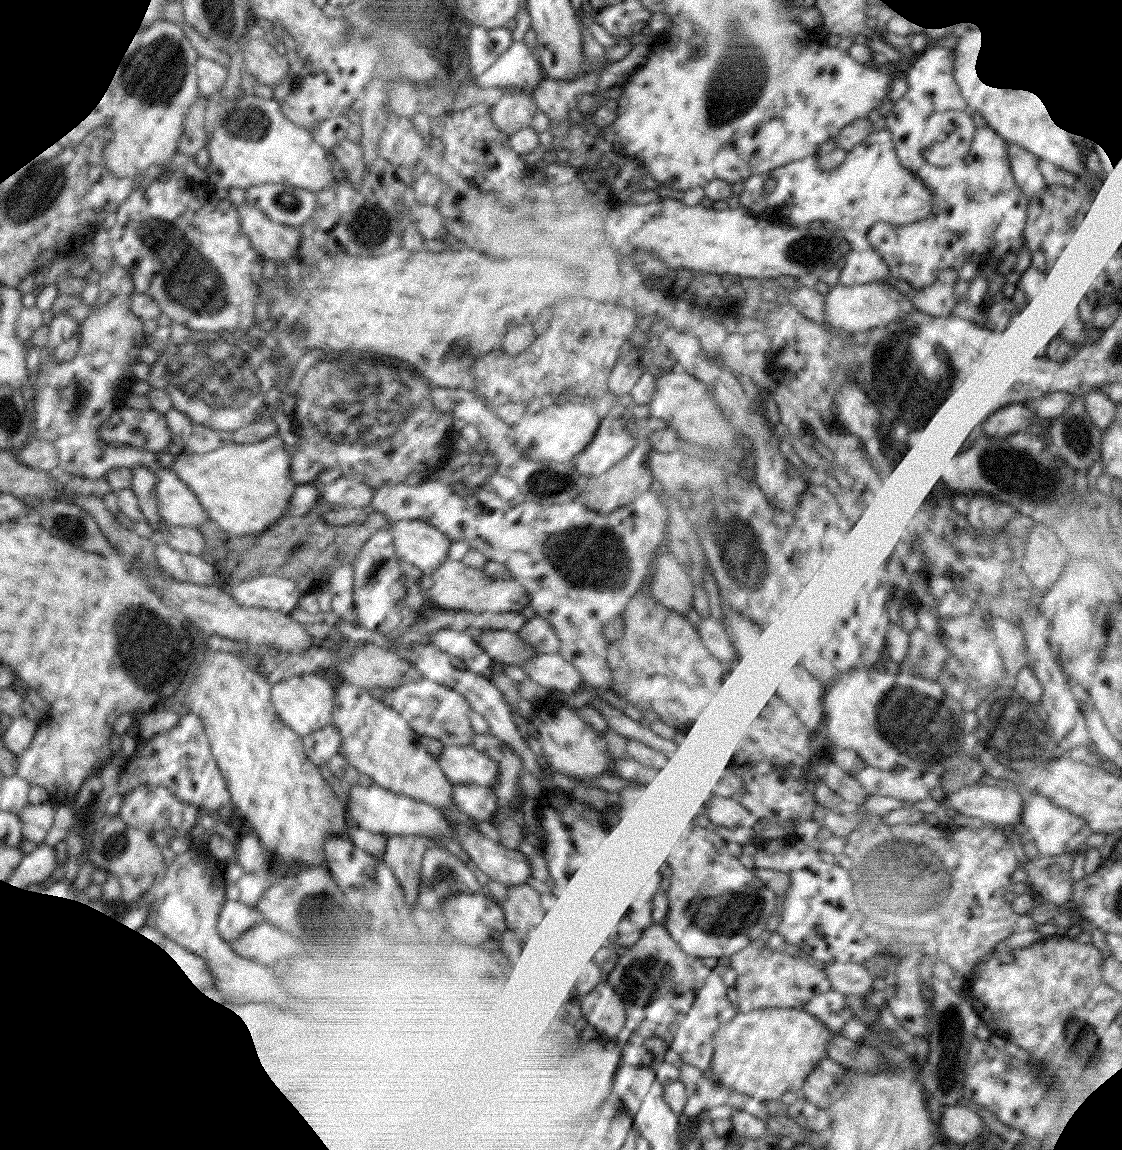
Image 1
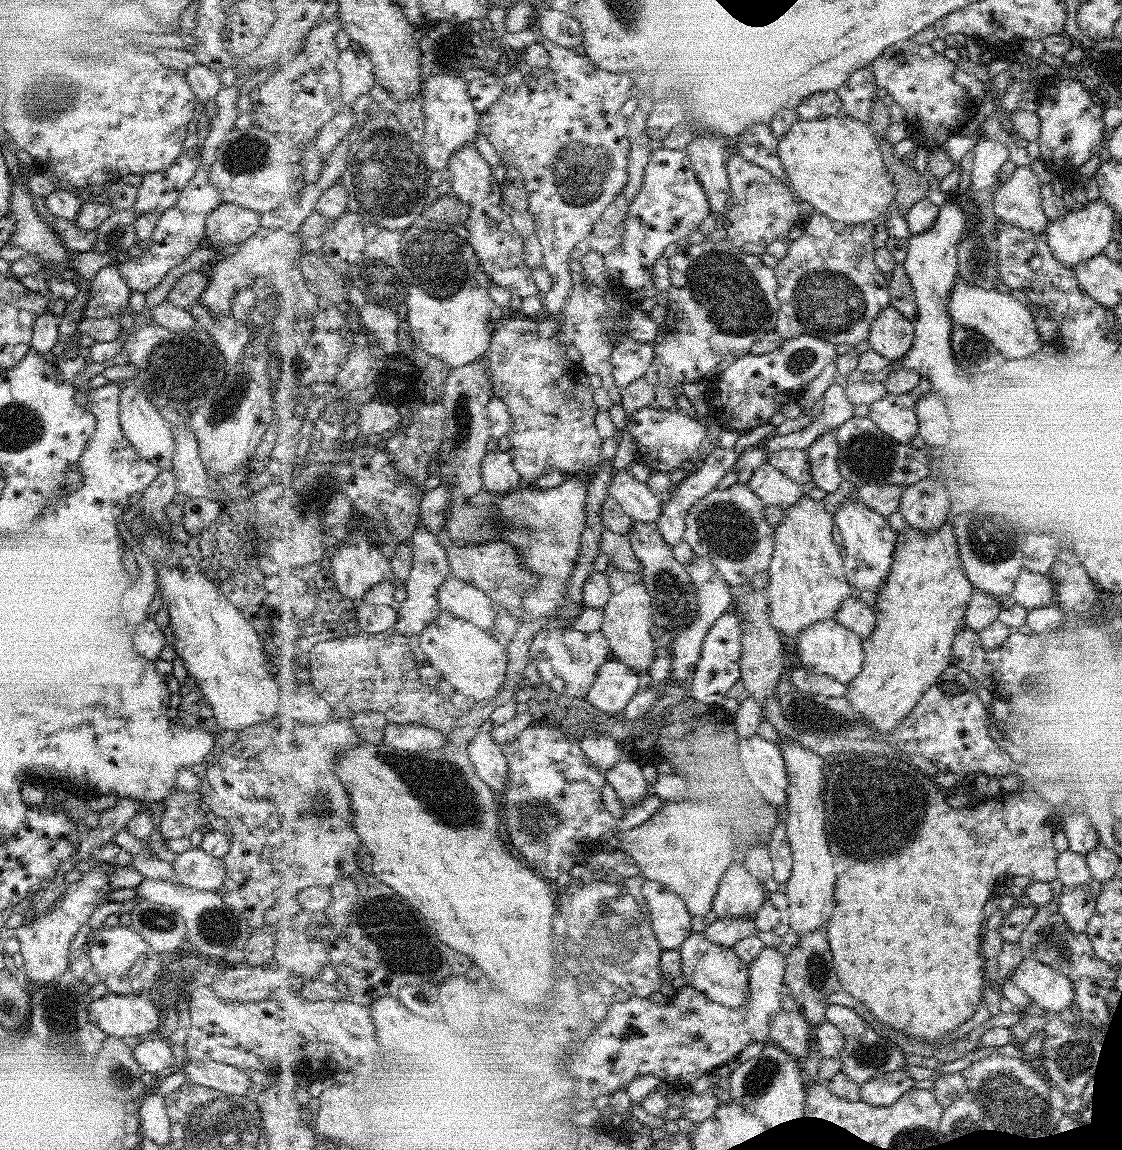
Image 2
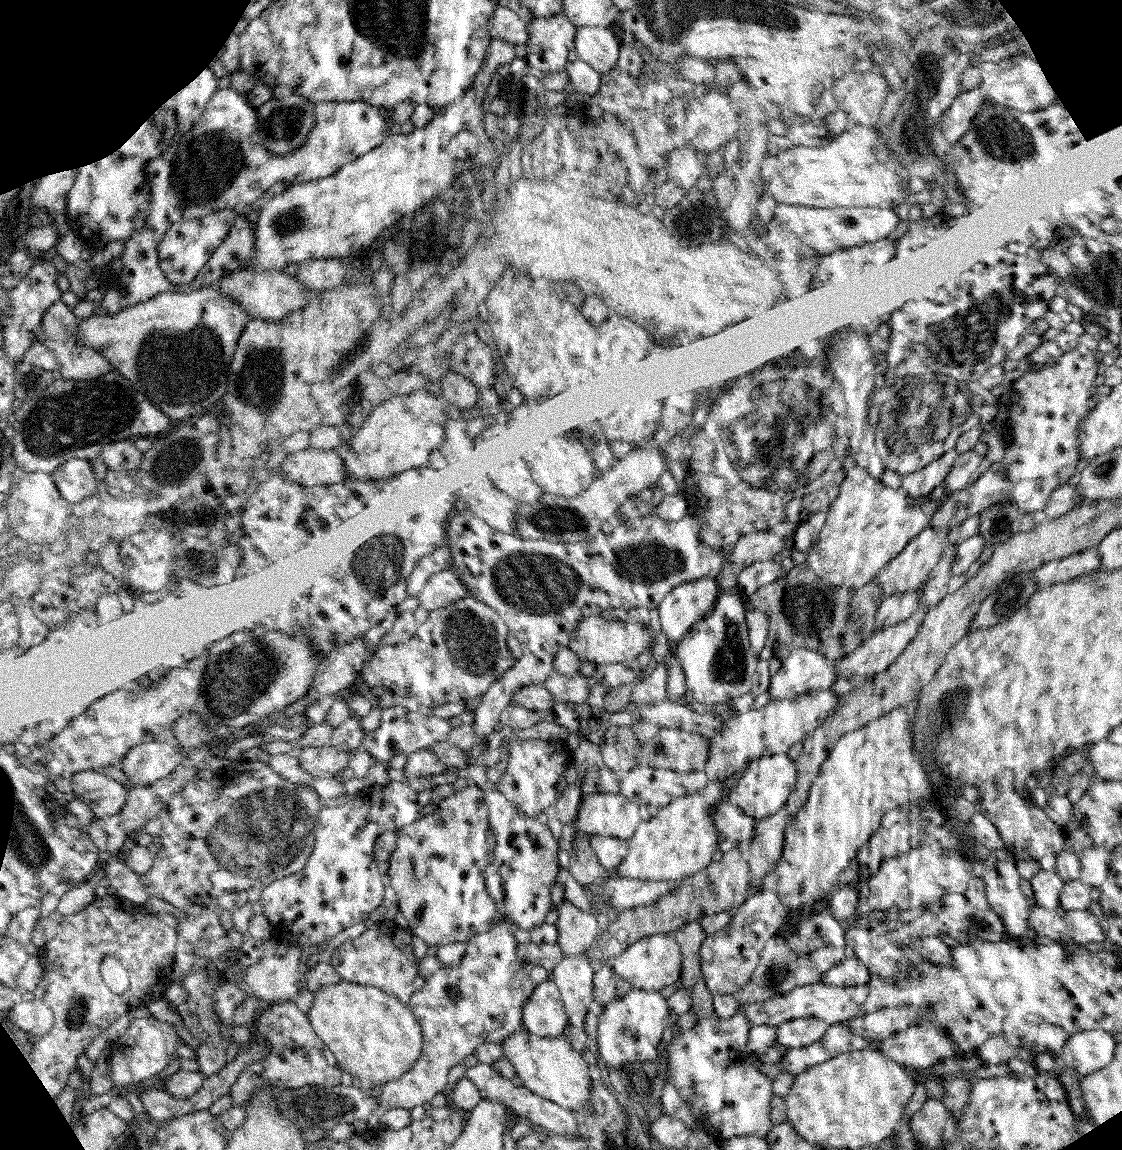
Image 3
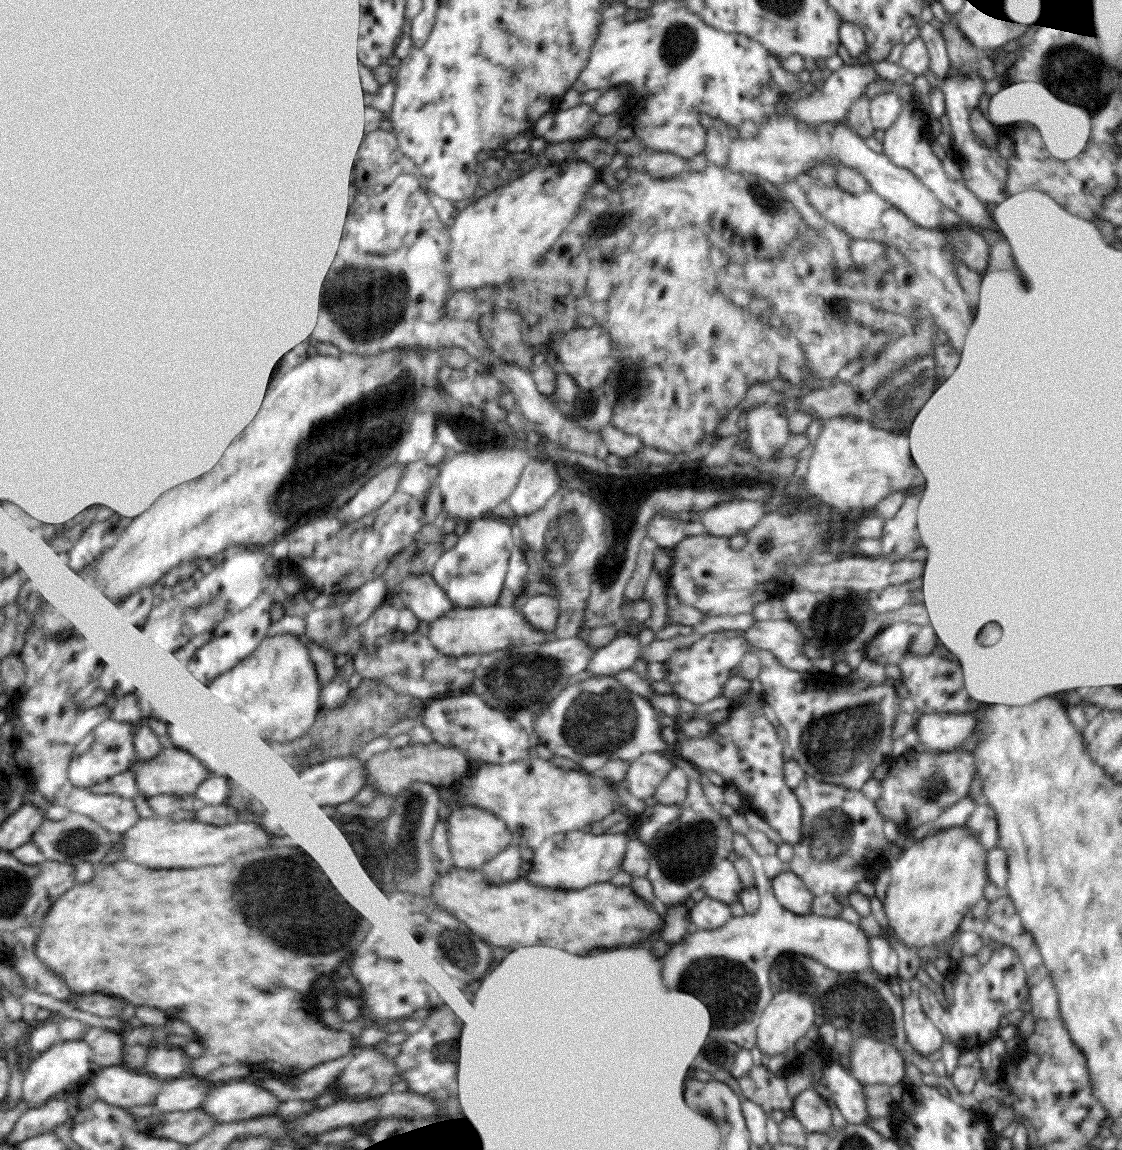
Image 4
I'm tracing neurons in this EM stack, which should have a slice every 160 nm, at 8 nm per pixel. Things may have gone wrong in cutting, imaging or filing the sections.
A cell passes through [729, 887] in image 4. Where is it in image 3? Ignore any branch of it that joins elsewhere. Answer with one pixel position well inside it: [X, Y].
[649, 965]

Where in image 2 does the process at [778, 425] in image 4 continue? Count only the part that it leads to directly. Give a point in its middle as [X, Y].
[379, 416]

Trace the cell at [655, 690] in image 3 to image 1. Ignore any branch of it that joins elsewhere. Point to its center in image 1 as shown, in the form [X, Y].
[455, 643]

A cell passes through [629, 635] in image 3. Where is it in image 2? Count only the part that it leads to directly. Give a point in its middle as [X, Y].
[629, 622]

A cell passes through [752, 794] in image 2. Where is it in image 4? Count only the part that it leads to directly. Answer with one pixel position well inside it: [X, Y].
[367, 712]

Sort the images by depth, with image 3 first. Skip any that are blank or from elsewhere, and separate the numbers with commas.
3, 1, 2, 4

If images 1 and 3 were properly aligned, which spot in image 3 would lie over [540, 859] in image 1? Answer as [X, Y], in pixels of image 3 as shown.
[566, 892]

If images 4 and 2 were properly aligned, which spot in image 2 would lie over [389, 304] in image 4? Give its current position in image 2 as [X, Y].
[327, 792]

